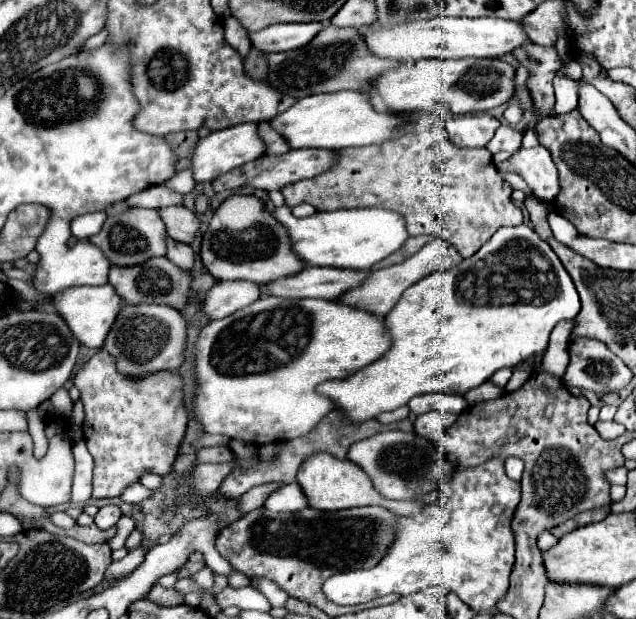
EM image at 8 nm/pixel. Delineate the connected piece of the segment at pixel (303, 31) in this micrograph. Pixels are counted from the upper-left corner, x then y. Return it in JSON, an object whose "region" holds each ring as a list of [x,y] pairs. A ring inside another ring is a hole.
{"region":[[[279,23],[251,33],[251,43],[265,53],[291,51],[307,45],[325,23]]]}

